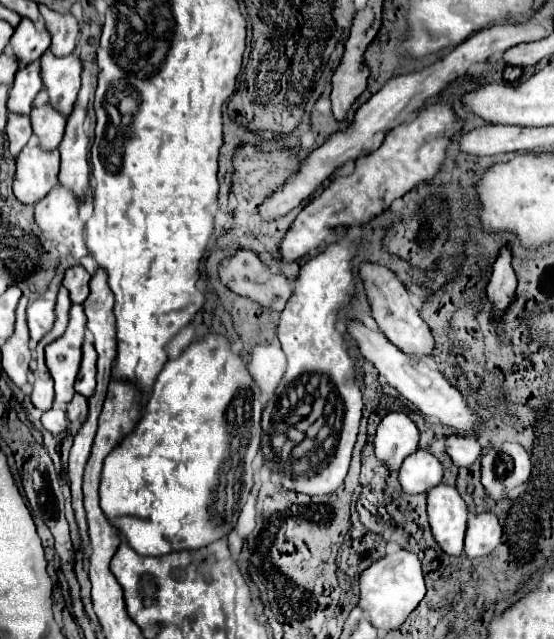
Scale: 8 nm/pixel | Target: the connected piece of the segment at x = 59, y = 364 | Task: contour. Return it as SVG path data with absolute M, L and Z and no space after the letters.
M73 305L69 311L69 325L65 333L45 347L47 369L55 381L55 401L69 403L75 395L73 383L81 363L85 315L81 305Z

